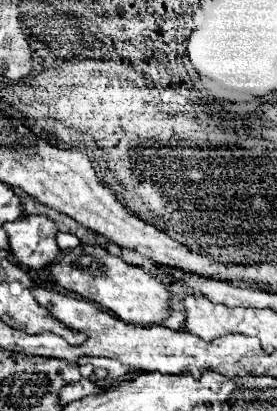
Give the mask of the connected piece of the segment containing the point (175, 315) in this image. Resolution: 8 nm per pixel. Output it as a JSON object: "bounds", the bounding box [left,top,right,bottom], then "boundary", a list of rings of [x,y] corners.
{"bounds":[164,305,184,329],"boundary":[[[178,305],[178,307],[172,307],[170,309],[170,313],[168,313],[168,317],[164,319],[164,325],[166,327],[172,327],[172,329],[180,329],[180,325],[182,325],[182,317],[184,315],[184,309]]]}

